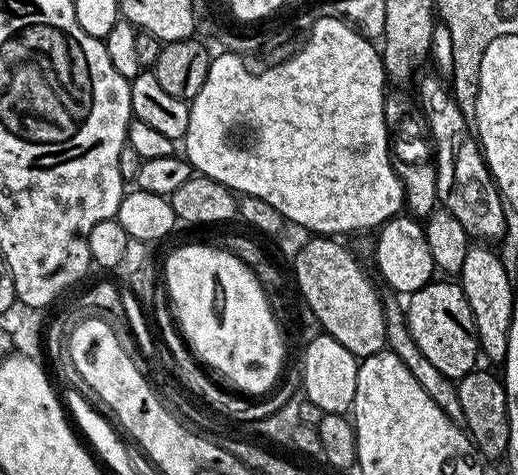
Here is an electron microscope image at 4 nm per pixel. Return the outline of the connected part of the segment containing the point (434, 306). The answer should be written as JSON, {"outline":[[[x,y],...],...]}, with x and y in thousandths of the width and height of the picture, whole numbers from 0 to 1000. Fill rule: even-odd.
{"outline":[[[840,587],[811,611],[790,617],[792,642],[786,638],[780,655],[795,712],[803,728],[811,728],[819,754],[828,754],[849,787],[882,804],[896,787],[917,781],[921,766],[915,764],[927,758],[927,735],[915,663],[903,644],[903,627],[896,627],[892,600],[884,594],[867,598],[861,589],[867,587]]]}

